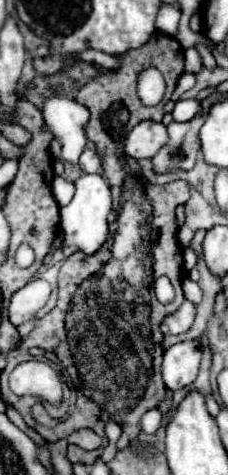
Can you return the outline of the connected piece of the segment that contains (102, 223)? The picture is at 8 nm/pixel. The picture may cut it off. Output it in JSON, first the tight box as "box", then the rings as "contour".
{"box":[60,175,112,255],"contour":[[[84,175],[76,183],[74,201],[60,209],[60,227],[66,233],[64,245],[82,251],[84,255],[94,255],[108,239],[108,213],[112,211],[112,197],[110,187],[104,177],[100,175]]]}

